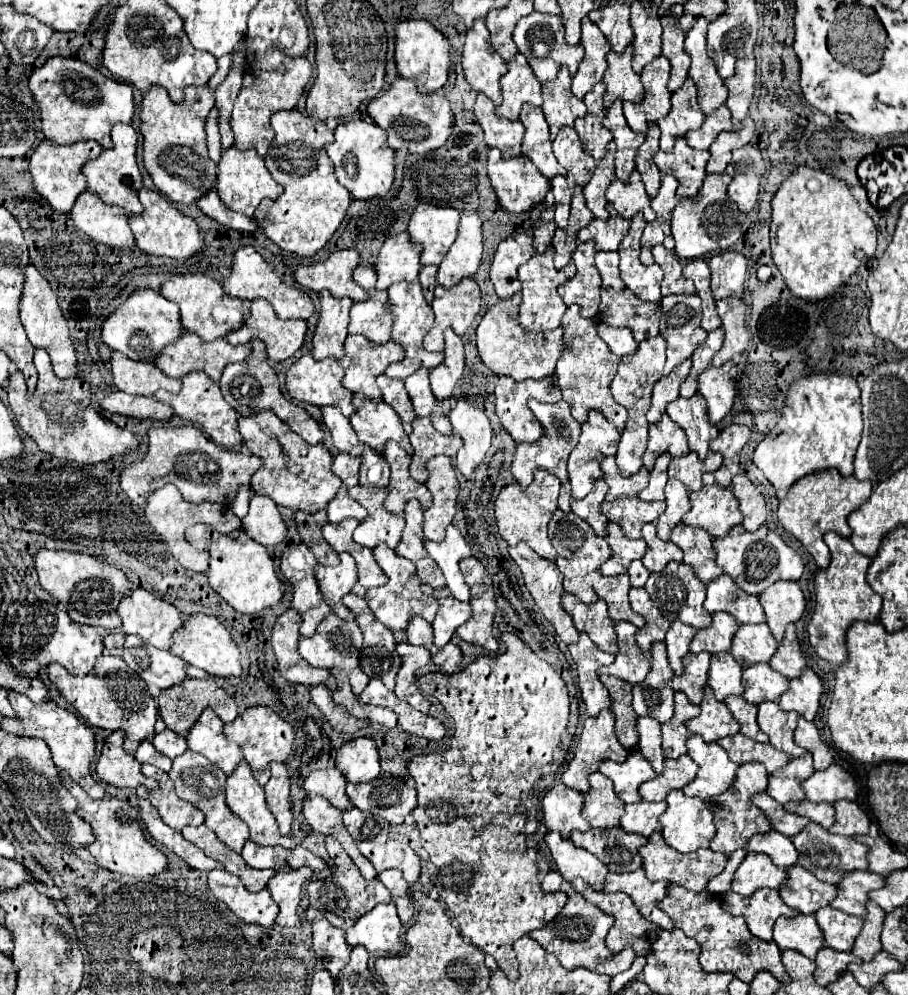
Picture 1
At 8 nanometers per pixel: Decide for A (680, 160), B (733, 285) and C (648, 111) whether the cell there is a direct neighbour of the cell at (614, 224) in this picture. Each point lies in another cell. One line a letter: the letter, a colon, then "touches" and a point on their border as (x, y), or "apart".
A: apart
B: apart
C: apart

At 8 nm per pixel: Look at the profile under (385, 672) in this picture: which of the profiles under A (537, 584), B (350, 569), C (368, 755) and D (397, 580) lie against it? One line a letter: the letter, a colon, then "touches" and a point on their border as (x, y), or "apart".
A: apart
B: touches (347, 606)
C: apart
D: touches (375, 616)

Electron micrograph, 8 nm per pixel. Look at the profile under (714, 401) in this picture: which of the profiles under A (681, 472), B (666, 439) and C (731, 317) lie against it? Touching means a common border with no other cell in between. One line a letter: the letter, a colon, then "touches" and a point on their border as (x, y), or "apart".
A: apart
B: apart
C: touches (722, 365)

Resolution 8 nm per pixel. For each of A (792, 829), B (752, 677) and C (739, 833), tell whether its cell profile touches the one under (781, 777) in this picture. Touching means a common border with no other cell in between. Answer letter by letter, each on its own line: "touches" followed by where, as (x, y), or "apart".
A: touches (773, 798)
B: apart
C: touches (768, 783)

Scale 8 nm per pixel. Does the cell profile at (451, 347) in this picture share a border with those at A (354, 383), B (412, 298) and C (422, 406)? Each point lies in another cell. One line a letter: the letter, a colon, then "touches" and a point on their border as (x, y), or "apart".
A: apart
B: touches (440, 363)
C: touches (431, 389)

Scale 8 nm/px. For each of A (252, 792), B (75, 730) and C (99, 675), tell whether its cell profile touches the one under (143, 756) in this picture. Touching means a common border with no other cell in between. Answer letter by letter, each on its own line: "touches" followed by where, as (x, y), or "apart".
A: apart
B: apart
C: touches (140, 743)

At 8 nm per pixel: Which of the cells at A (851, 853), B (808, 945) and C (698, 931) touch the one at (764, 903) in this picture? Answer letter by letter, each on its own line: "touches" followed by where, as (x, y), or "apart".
A: apart
B: touches (779, 919)
C: touches (744, 920)

